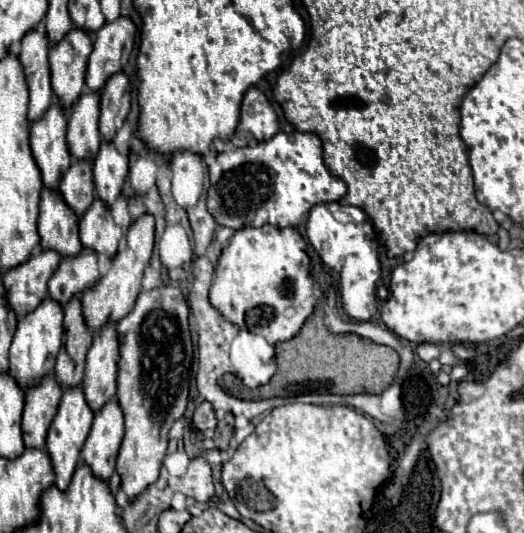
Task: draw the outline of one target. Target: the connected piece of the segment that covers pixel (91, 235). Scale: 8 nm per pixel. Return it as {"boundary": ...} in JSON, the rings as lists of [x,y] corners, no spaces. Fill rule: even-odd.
{"boundary":[[[95,198],[79,218],[79,234],[85,248],[93,248],[97,254],[107,254],[111,258],[123,238],[123,228],[115,224],[109,206]]]}

